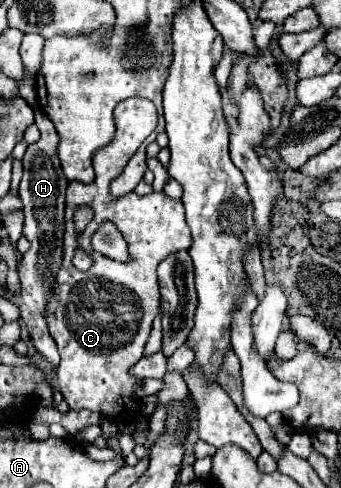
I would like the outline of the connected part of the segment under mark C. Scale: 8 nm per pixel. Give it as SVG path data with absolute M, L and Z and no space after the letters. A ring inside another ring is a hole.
M70 181L66 191L64 255L54 289L58 307L54 313L54 323L50 323L50 335L62 357L58 365L58 387L70 409L88 409L102 413L108 419L126 419L140 409L140 401L134 399L138 381L130 377L128 369L142 359L152 321L160 311L156 267L172 251L188 247L190 229L184 219L182 201L170 199L164 191L112 197L108 183L94 181L86 185L80 181ZM80 205L94 209L94 221L82 233L82 249L94 257L90 271L78 271L72 265L74 249L78 245L72 217ZM106 221L112 221L128 242L128 263L116 263L92 249L90 237L98 225L104 225ZM106 403L112 403L114 411L106 411Z

